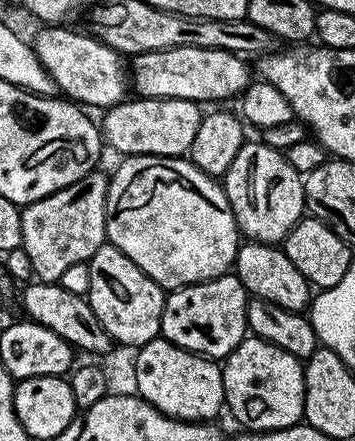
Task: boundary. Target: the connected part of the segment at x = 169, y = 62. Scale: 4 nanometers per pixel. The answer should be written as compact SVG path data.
M177 46L156 52L146 52L134 57L129 64L129 80L140 97L157 100L231 100L242 97L246 88L253 83L253 72L247 69L248 61L242 55L229 50L217 50L205 46Z

